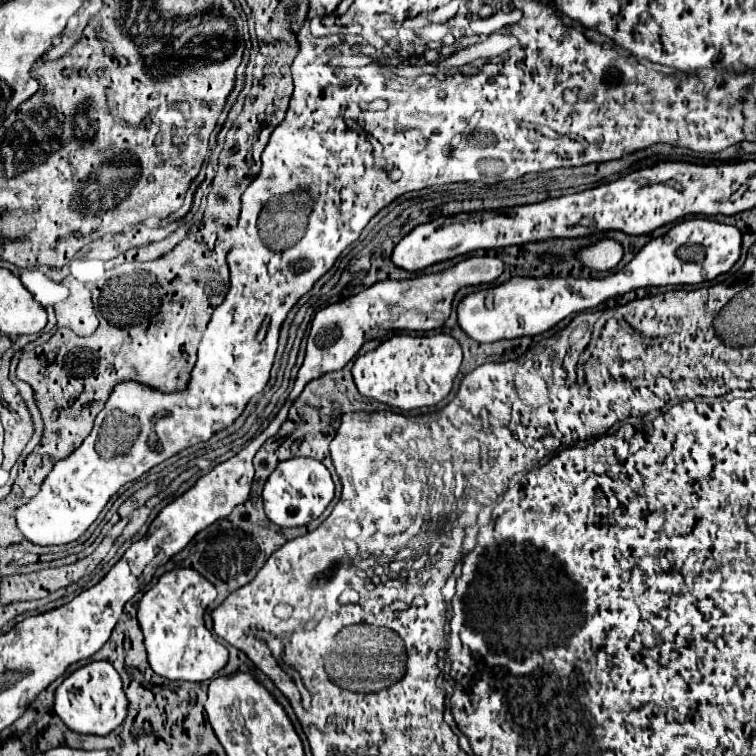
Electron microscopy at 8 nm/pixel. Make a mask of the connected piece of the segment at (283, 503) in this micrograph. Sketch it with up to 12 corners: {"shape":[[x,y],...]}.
{"shape":[[319,460],[281,462],[261,496],[281,528],[307,526],[333,500]]}

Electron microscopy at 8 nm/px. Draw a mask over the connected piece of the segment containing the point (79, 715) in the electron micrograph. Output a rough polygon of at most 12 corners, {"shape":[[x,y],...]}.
{"shape":[[89,662],[55,690],[55,714],[105,736],[127,716],[109,662]]}

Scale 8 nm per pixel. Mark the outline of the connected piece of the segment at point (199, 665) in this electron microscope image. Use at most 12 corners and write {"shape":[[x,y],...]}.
{"shape":[[165,572],[137,606],[149,666],[211,680],[229,652],[205,626],[217,590]]}

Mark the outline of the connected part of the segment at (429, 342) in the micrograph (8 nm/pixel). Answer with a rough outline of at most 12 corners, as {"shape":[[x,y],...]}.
{"shape":[[449,334],[393,336],[353,364],[393,410],[441,402],[461,366]]}

